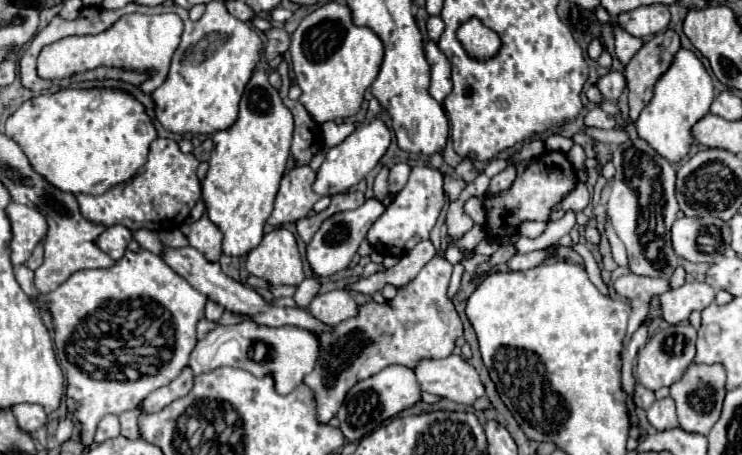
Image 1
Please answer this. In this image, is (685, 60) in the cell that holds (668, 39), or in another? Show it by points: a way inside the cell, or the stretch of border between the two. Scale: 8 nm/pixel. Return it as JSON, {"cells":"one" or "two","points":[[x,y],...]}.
{"cells":"two","points":[[635,122],[643,108],[653,98],[653,88],[657,80],[659,80],[659,76],[669,69],[669,66],[673,63],[673,58],[682,48]]}

